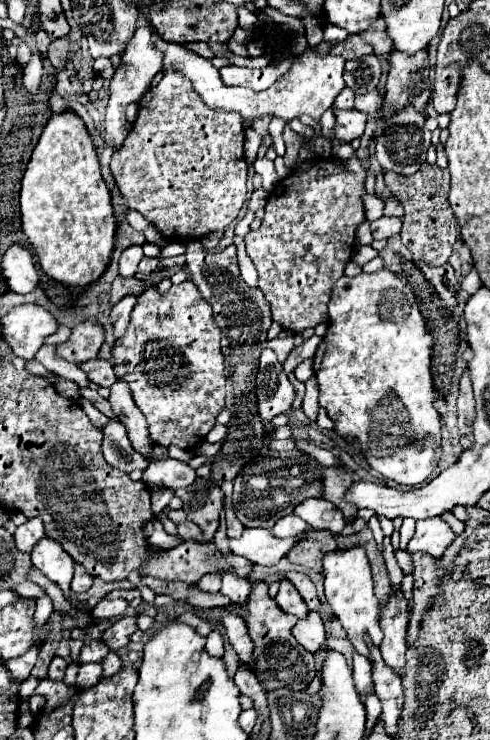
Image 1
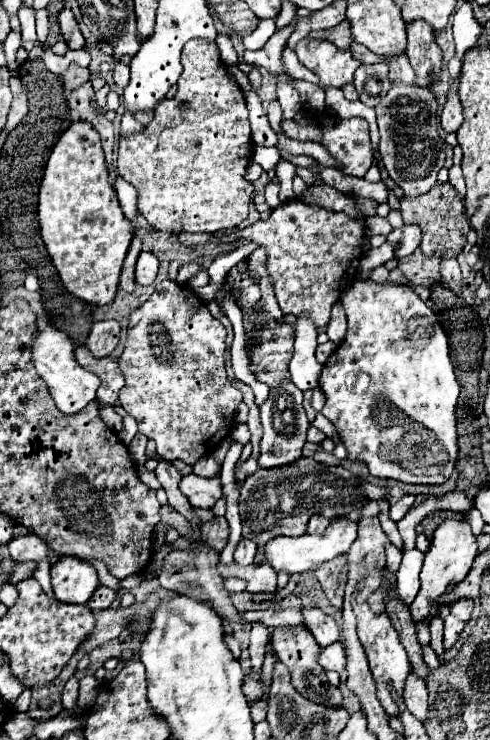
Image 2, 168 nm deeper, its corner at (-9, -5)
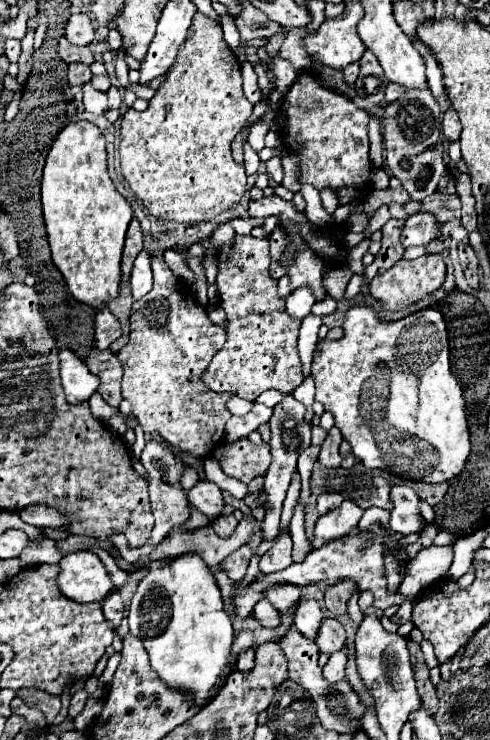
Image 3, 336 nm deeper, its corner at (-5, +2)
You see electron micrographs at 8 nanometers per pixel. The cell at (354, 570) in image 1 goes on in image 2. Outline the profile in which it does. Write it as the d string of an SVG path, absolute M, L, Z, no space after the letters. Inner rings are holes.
M352 602L352 608L354 608L354 614L358 618L358 638L366 650L366 656L368 656L368 664L370 664L370 672L372 672L372 678L376 682L376 694L378 694L378 700L380 704L384 706L388 718L398 718L398 704L396 700L402 698L402 690L404 690L404 684L406 684L406 678L410 674L410 660L408 660L408 654L404 650L404 646L400 644L398 640L398 632L394 630L394 626L390 624L390 618L386 614L372 614L370 606L368 604L356 604Z

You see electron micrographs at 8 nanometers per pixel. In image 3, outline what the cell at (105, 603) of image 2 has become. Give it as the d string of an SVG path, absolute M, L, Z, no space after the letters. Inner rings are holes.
M118 591L108 593L100 605L102 605L104 617L106 617L114 627L118 627L120 621L122 621L122 615L124 615L124 603L122 603L122 599L120 599L120 593L118 593Z

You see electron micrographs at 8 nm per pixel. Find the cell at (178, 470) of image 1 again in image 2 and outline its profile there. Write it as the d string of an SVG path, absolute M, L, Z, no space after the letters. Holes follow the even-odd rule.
M188 474L180 482L180 490L194 508L204 510L210 510L222 498L220 478L202 478L196 474Z

